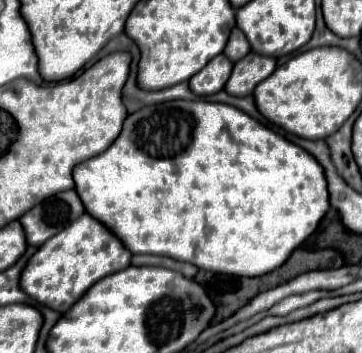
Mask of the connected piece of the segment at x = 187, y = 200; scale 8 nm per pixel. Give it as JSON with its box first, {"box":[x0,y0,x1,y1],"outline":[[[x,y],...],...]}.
{"box":[74,101,330,277],"outline":[[[166,101],[160,105],[150,105],[142,107],[134,113],[130,113],[124,119],[120,137],[100,155],[82,161],[74,167],[74,189],[80,195],[86,213],[90,213],[96,221],[102,225],[108,225],[108,229],[122,241],[122,245],[138,255],[138,253],[150,253],[150,255],[166,255],[176,261],[186,261],[196,265],[198,269],[214,271],[214,273],[224,273],[224,275],[236,275],[236,277],[258,277],[264,273],[274,271],[280,267],[290,253],[306,239],[310,237],[320,219],[326,215],[330,209],[330,197],[328,197],[328,187],[324,183],[324,169],[320,169],[320,163],[314,161],[304,149],[298,145],[292,145],[288,139],[282,135],[274,133],[272,129],[264,127],[244,111],[224,105],[224,103],[208,103],[208,101]]]}

